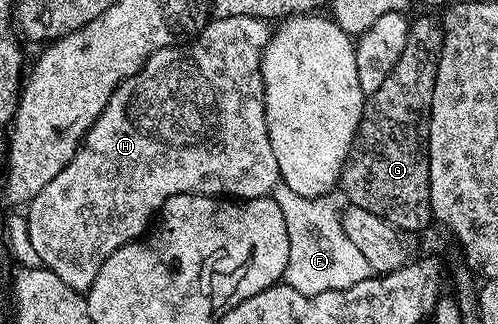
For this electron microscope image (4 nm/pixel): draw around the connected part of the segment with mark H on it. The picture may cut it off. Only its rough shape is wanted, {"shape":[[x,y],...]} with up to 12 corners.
{"shape":[[215,18],[109,96],[25,210],[90,290],[178,194],[265,198],[264,19]]}

